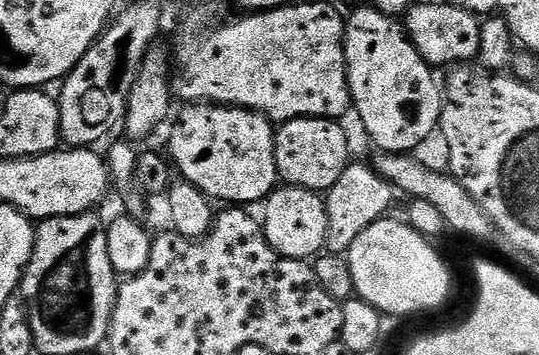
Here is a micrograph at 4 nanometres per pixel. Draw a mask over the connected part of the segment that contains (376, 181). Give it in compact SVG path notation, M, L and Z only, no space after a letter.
M354 161L324 195L327 208L326 247L334 254L344 255L348 252L351 244L355 244L355 236L359 236L359 232L390 213L389 205L393 202L393 194L395 195L395 188L372 165L365 163L364 166L363 163Z

